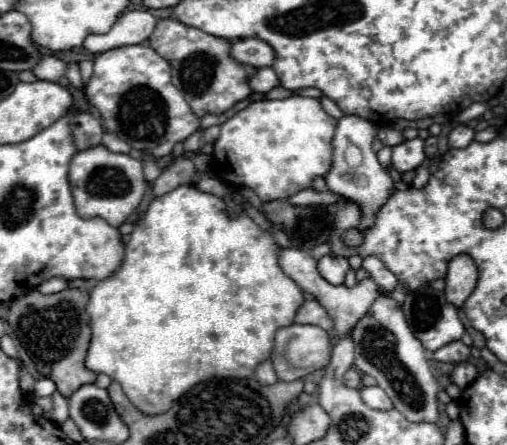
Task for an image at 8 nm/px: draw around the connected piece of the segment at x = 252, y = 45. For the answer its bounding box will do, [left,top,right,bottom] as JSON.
[230,38,274,68]

